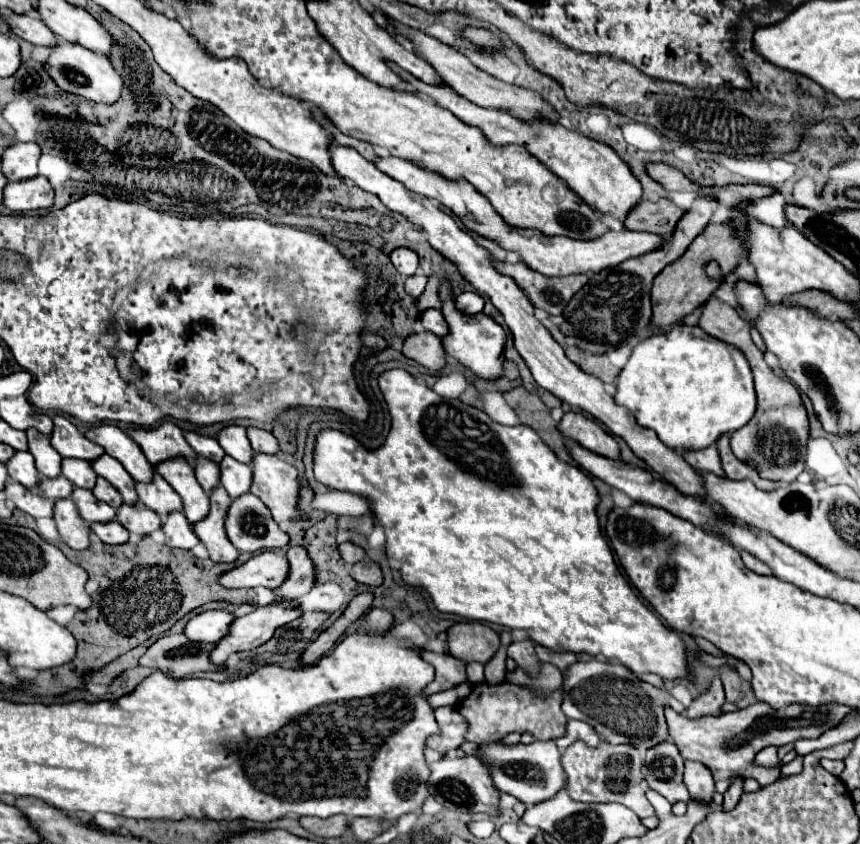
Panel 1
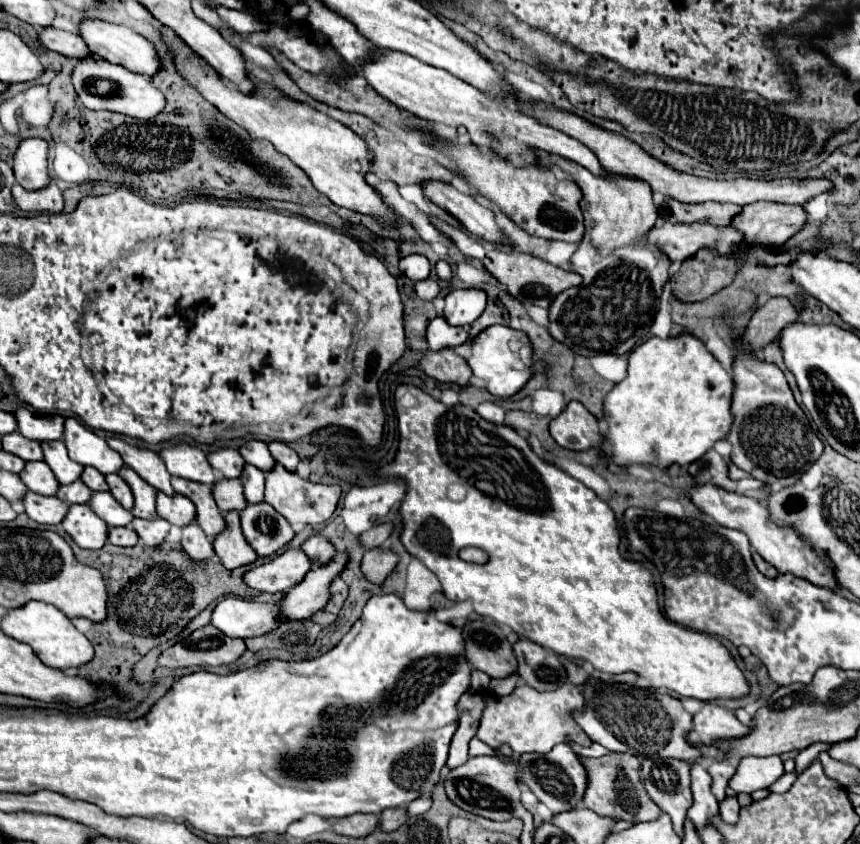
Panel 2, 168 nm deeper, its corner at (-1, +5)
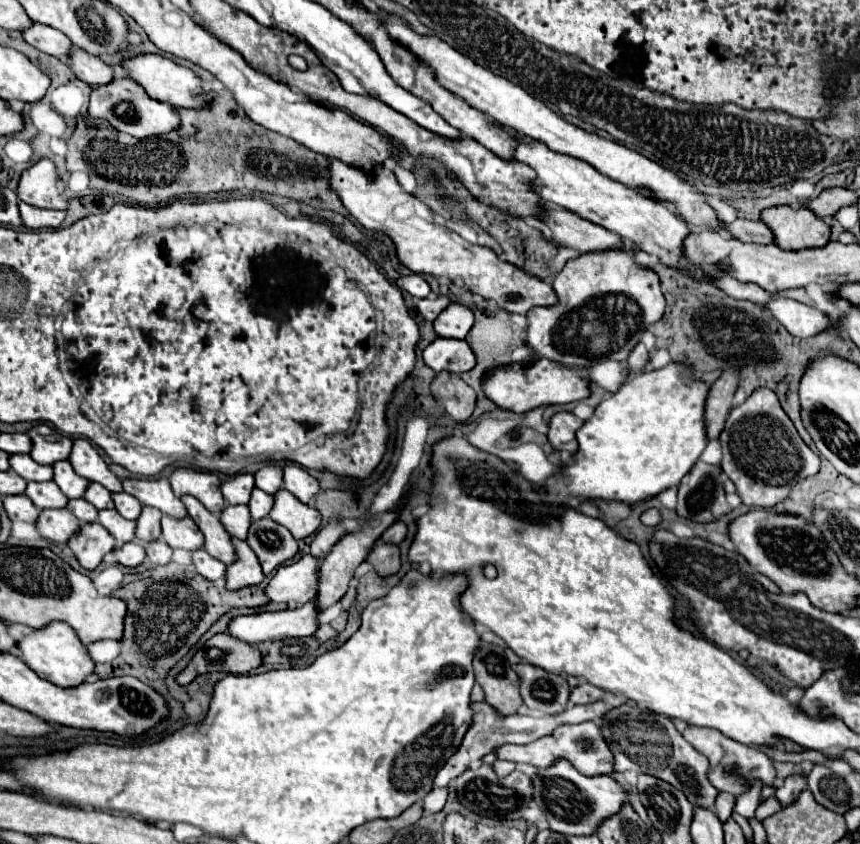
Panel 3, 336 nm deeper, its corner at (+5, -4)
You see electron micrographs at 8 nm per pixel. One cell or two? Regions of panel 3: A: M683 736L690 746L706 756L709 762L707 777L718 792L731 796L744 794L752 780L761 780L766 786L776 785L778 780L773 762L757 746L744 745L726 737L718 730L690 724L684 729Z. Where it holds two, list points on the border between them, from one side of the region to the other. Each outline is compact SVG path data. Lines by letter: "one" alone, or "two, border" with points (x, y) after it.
A: one

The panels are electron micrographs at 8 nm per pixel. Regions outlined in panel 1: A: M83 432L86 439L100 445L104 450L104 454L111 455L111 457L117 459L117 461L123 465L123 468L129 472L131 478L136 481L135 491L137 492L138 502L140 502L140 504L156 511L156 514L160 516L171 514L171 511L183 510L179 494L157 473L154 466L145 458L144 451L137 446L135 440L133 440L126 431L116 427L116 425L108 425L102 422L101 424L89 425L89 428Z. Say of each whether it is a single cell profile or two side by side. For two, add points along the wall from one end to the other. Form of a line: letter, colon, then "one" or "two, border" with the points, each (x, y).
A: two, border (153, 467), (149, 481), (136, 481)

